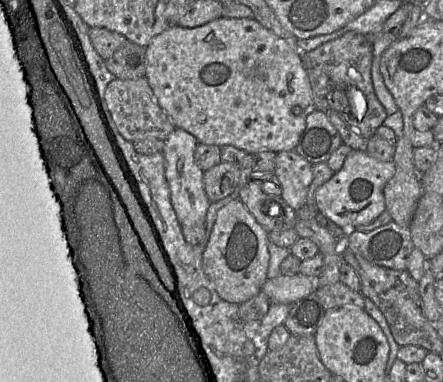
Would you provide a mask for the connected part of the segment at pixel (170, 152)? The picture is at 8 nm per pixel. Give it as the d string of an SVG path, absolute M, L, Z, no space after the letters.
M175 128L164 140L162 149L171 203L180 225L194 225L204 222L211 203L203 183L204 171L200 169L194 159L197 144L198 141L193 135L183 129Z

